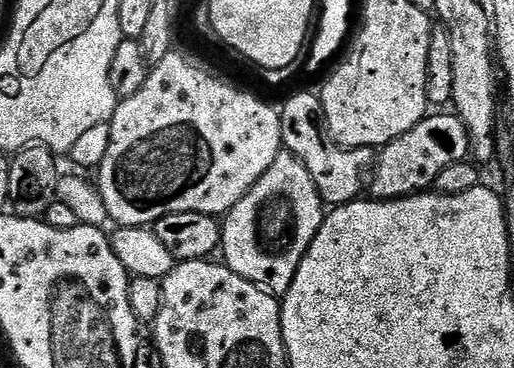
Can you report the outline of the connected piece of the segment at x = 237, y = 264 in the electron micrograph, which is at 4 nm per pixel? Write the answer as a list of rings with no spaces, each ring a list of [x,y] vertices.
[[[282,150],[278,158],[274,158],[270,170],[266,170],[266,174],[258,178],[256,185],[223,217],[223,263],[227,264],[234,274],[246,278],[251,284],[260,285],[273,296],[282,298],[290,290],[298,266],[306,250],[310,250],[310,242],[314,242],[325,215],[326,205],[318,194],[318,186],[314,186],[314,178],[310,178],[310,170],[306,170],[306,166],[302,166],[302,162],[294,158],[294,154]]]

